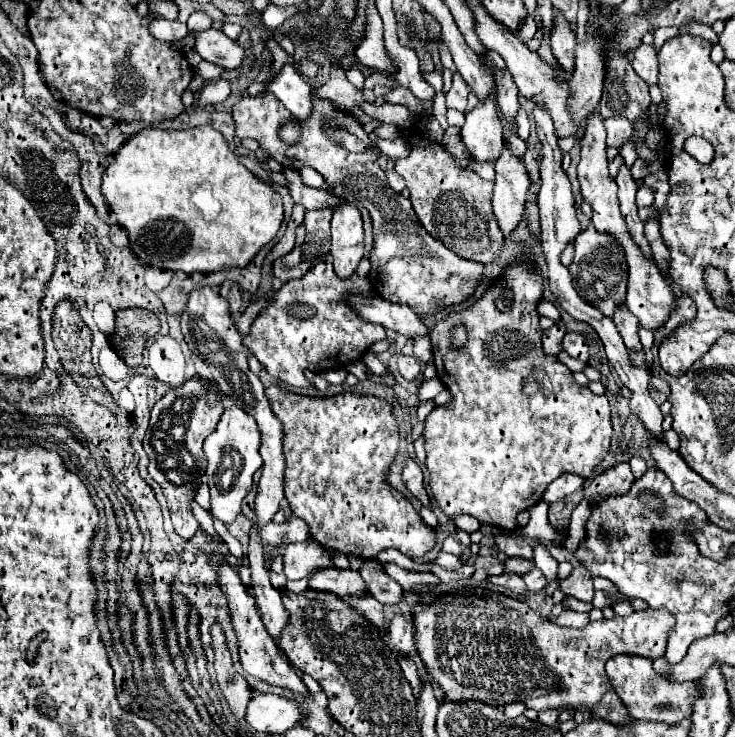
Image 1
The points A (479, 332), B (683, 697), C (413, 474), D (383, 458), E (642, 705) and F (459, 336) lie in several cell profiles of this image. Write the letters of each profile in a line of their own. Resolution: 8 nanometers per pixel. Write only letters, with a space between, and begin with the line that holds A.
A
B E
C
D
F

